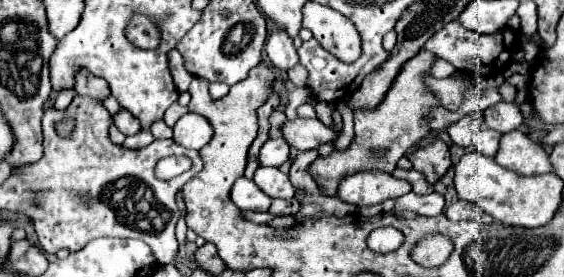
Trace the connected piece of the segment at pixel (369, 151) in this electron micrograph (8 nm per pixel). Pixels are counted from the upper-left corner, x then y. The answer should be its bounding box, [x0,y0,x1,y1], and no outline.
[309,51,439,197]

